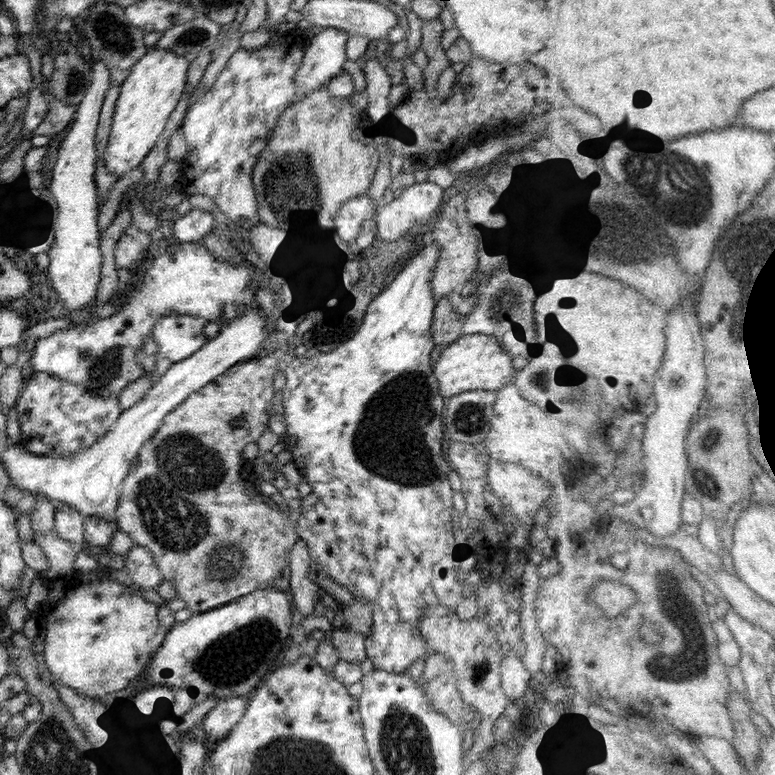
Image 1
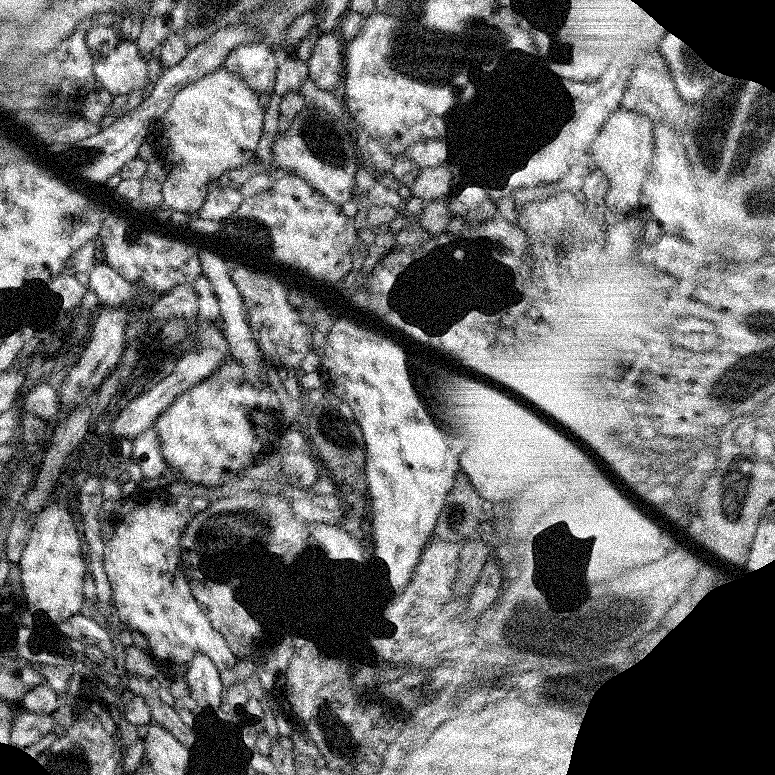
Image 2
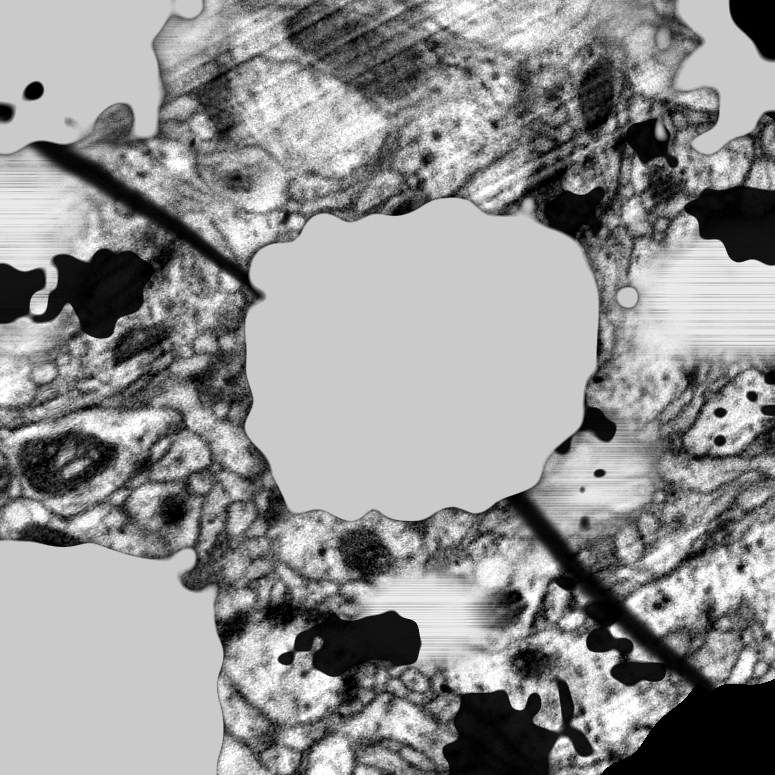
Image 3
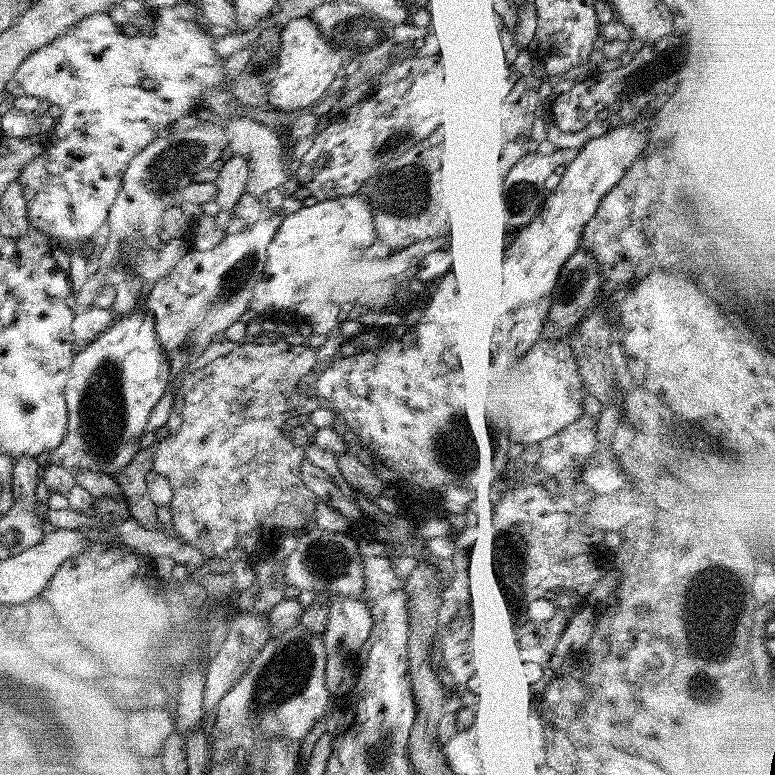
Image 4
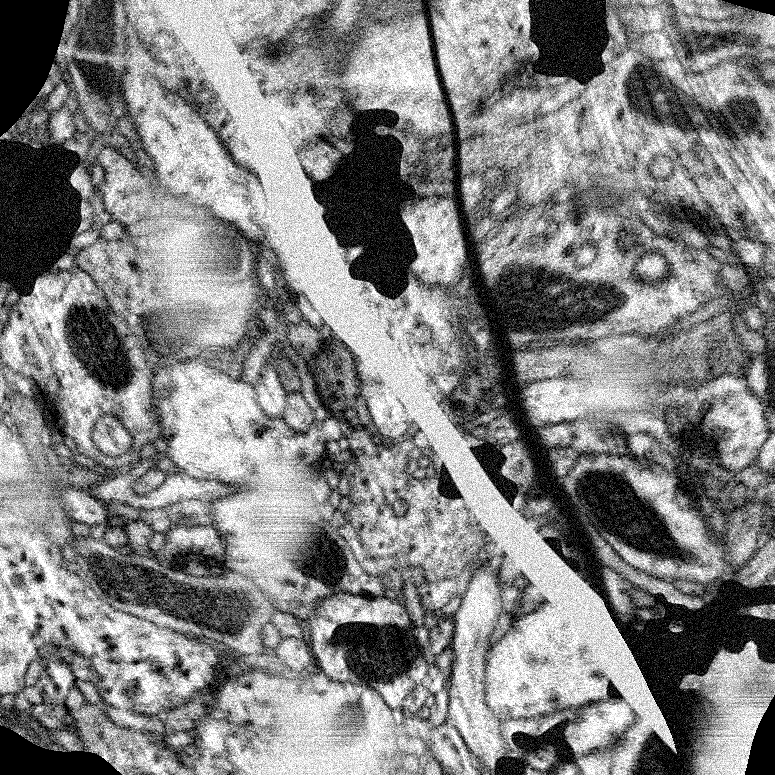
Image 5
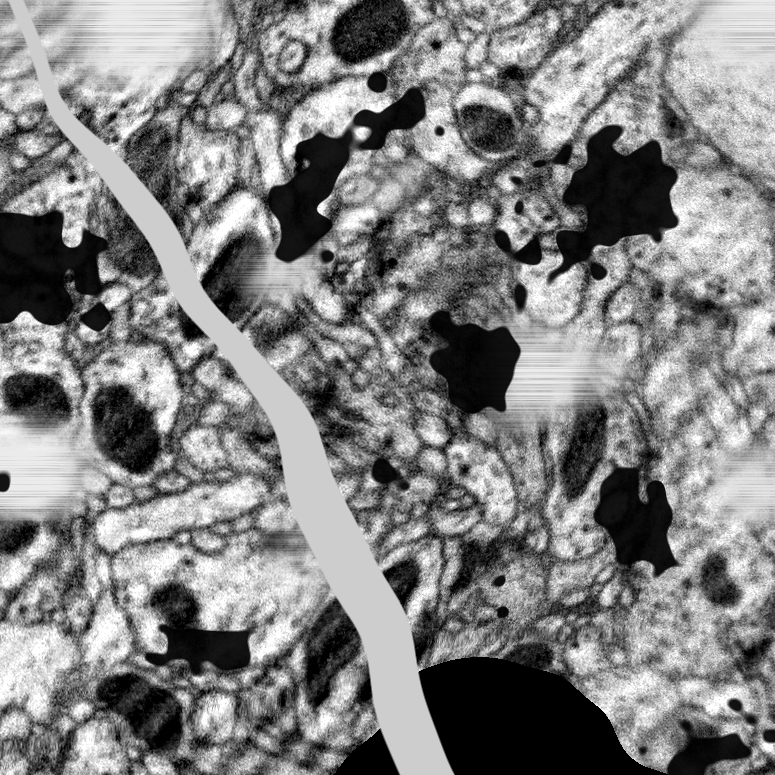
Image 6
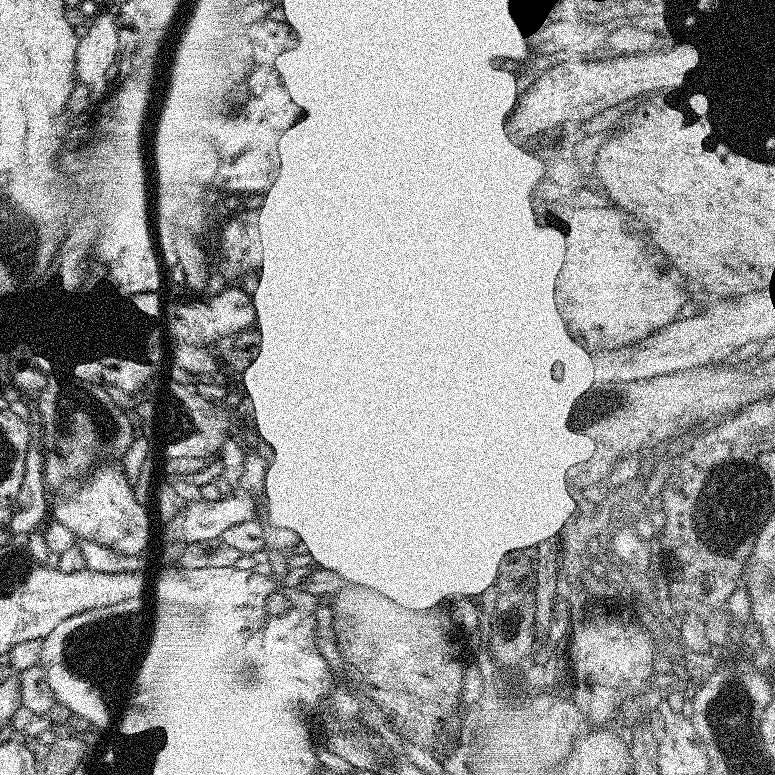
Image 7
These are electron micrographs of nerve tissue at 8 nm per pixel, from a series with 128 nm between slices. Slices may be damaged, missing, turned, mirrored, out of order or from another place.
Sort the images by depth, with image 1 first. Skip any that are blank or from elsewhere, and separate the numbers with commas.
1, 2, 3, 4, 5, 6, 7

